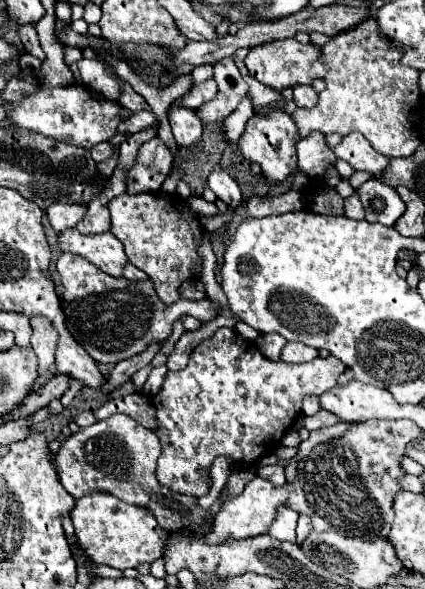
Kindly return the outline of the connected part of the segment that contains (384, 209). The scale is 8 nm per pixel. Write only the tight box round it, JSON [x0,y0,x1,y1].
[358,179,406,227]

